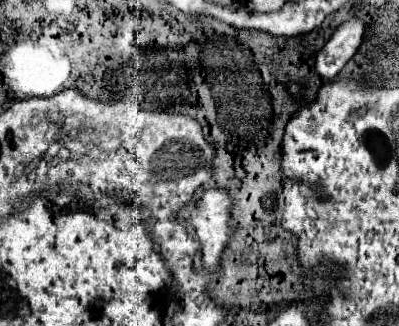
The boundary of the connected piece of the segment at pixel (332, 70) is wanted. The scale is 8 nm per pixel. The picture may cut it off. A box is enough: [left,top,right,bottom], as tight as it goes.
[315,17,363,81]

